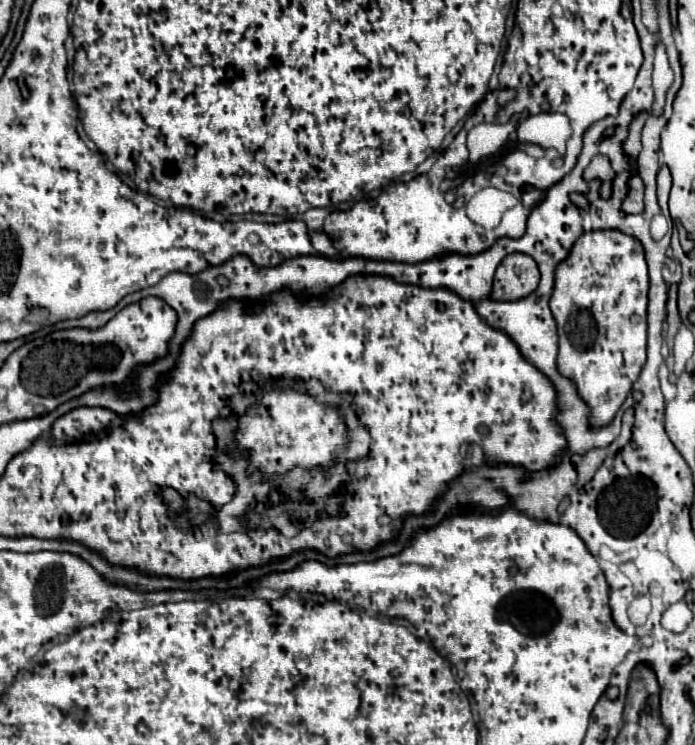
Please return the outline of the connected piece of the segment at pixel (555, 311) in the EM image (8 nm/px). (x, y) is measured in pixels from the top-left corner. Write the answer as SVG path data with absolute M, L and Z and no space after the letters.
M588 231L578 237L568 257L558 263L554 275L554 291L550 297L550 309L558 325L560 349L558 371L570 377L580 397L592 409L592 427L610 423L616 411L622 407L626 395L632 389L642 365L646 363L646 305L648 305L648 265L644 259L644 247L638 239L616 231Z

